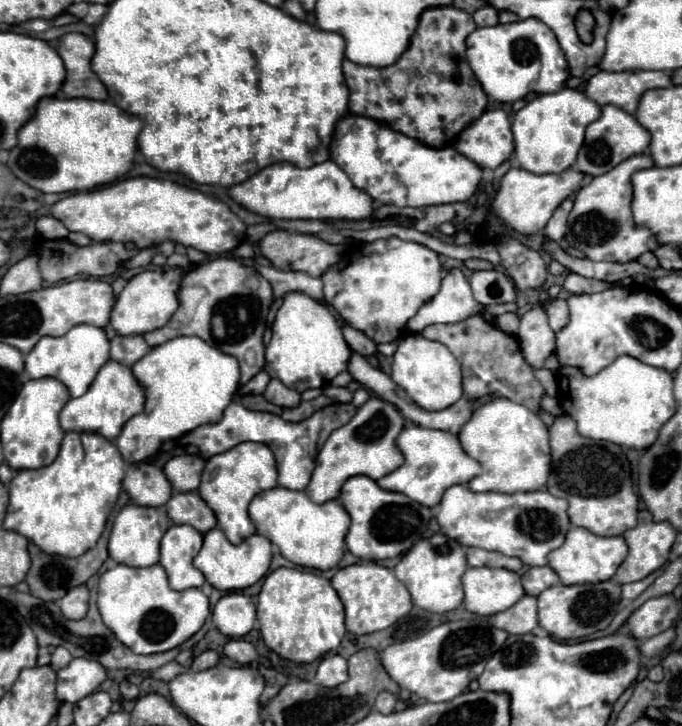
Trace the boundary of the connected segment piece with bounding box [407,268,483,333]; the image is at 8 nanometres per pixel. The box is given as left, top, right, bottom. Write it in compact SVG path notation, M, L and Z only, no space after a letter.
M454 268L443 277L441 291L407 321L407 331L421 333L425 327L435 323L459 323L479 315L481 311L483 305L475 301L469 289L469 281L459 268Z

